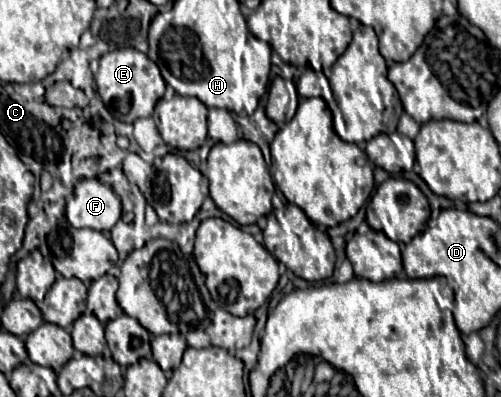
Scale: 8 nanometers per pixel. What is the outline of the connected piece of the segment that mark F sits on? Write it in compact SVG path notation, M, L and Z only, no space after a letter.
M80 180L66 204L66 218L74 228L110 230L122 214L120 198L100 180Z

